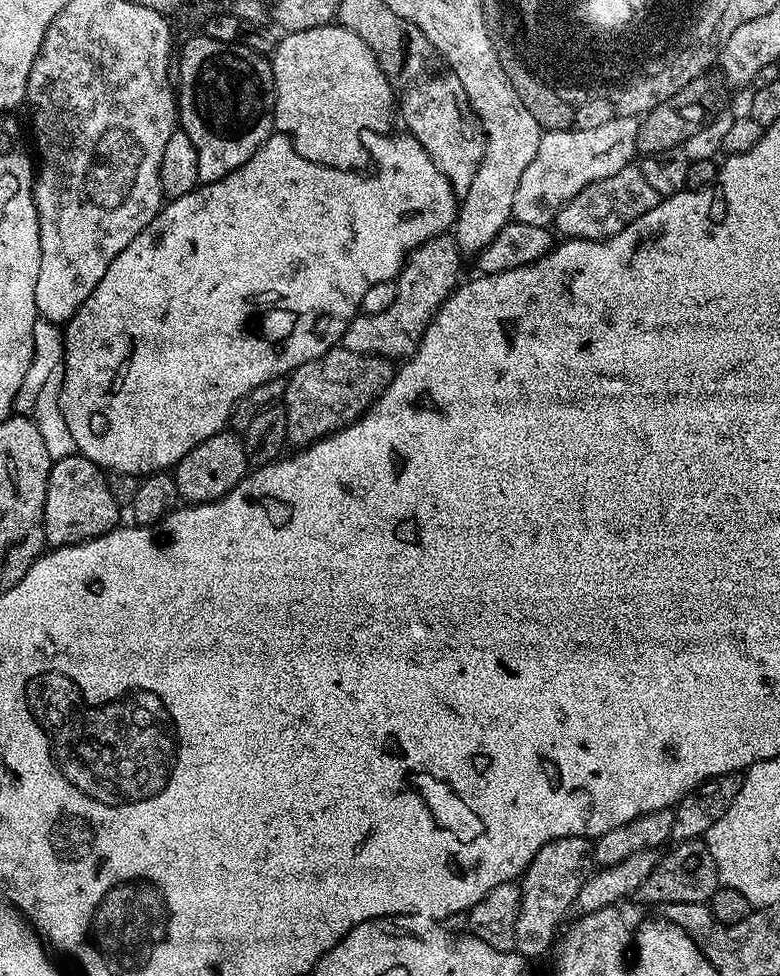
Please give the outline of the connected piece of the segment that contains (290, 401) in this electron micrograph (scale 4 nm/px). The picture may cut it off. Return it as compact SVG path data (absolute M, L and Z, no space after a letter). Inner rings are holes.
M343 346L331 348L326 354L298 366L288 373L286 394L282 401L286 426L288 427L287 443L292 446L307 446L323 436L331 436L341 428L359 420L368 407L384 392L384 387L394 375L394 368L383 356L367 356L365 352L355 352Z

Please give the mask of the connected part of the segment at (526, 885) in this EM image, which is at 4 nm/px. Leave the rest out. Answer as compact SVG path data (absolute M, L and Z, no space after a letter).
M567 836L552 840L546 846L542 846L538 854L534 854L530 866L519 881L520 913L518 926L514 926L512 935L515 951L521 956L533 958L532 956L544 956L548 951L549 955L553 951L558 933L565 923L564 915L573 911L578 890L582 890L590 875L590 869L594 864L593 847L593 841L589 837Z

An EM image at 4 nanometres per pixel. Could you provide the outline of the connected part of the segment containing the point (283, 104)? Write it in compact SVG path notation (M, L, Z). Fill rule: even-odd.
M333 22L281 35L270 53L270 59L276 91L272 119L275 131L287 136L294 150L298 150L298 154L310 162L331 168L367 169L370 157L362 137L368 133L387 133L391 129L388 127L392 124L392 116L394 120L394 84L378 66L370 46L366 46L366 42L362 42L354 30L346 30L339 22Z

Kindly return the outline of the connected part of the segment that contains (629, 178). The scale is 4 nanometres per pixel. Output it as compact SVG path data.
M629 166L618 170L618 174L610 174L610 178L590 182L578 194L574 194L574 198L570 198L570 202L558 210L554 228L561 237L569 240L609 240L614 234L626 230L630 222L642 218L642 214L650 214L661 199L658 190L654 190L647 184L646 178L642 178L640 167Z

